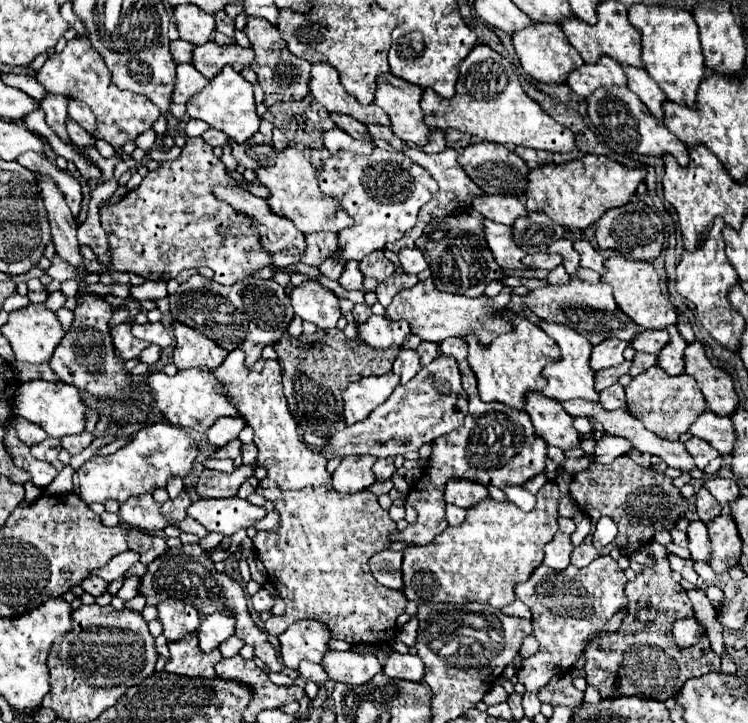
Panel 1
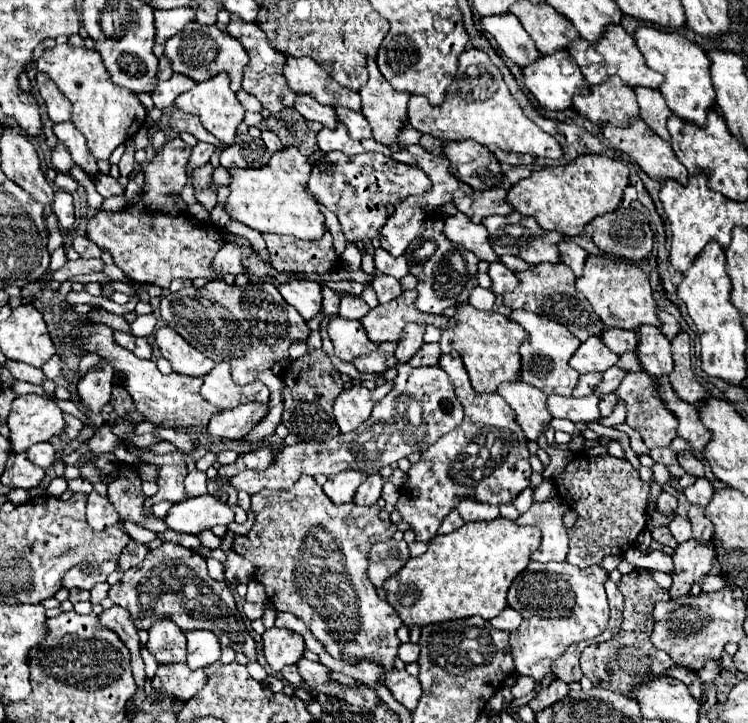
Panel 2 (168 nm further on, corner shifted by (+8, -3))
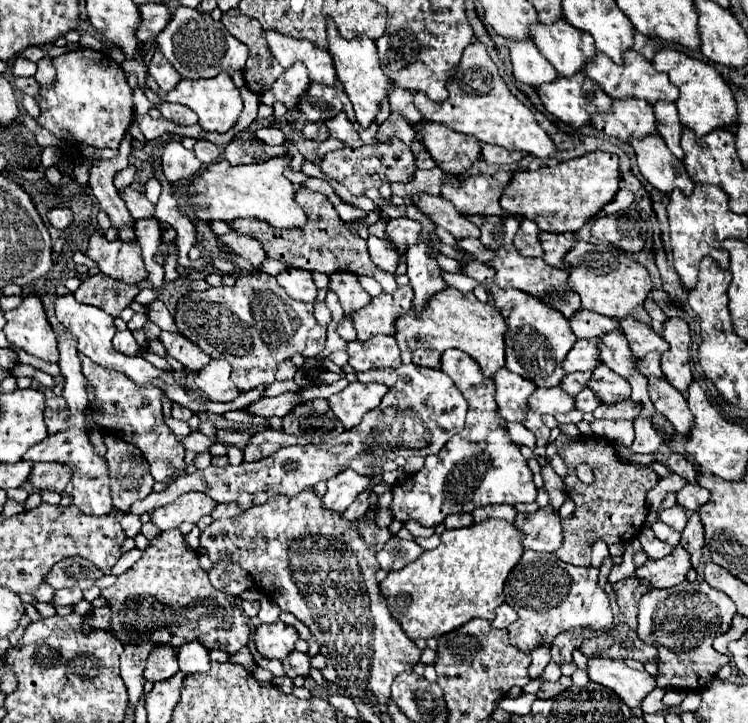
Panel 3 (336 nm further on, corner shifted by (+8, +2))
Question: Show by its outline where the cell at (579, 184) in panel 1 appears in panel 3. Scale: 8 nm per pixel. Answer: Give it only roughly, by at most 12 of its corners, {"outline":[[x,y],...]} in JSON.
{"outline":[[616,154],[516,172],[500,206],[578,232],[618,192]]}

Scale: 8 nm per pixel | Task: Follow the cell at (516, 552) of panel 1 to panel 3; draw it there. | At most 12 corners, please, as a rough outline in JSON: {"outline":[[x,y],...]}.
{"outline":[[506,520],[444,530],[380,582],[412,640],[492,620],[522,558]]}

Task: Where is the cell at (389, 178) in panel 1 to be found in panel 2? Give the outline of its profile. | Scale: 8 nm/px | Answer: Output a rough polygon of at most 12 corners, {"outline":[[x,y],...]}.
{"outline":[[330,151],[308,187],[346,239],[380,237],[390,203],[430,191],[418,167]]}

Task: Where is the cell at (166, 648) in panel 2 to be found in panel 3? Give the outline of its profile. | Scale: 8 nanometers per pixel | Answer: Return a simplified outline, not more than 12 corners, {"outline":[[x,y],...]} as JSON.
{"outline":[[156,644],[144,678],[160,682],[178,672],[178,654],[170,644]]}

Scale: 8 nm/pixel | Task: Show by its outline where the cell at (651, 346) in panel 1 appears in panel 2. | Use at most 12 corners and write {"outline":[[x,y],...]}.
{"outline":[[606,329],[602,343],[614,353],[636,351],[638,335],[628,329]]}

